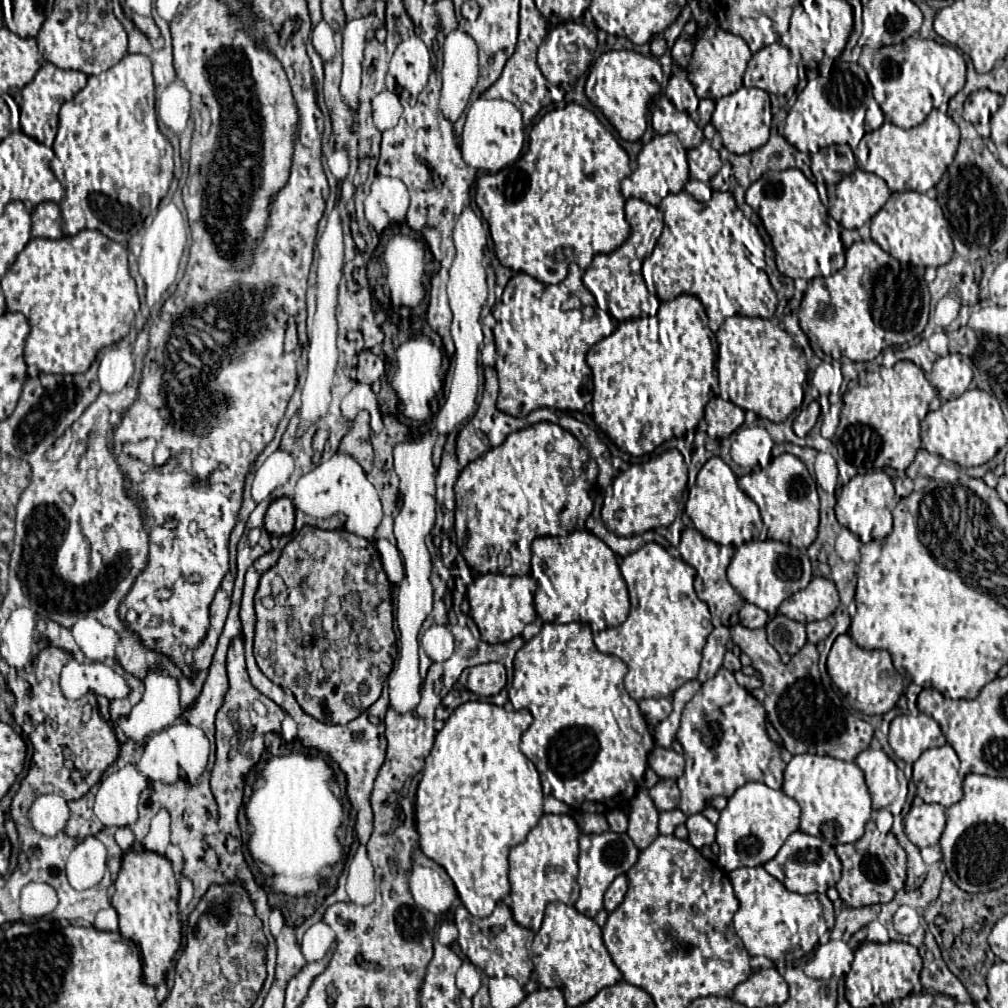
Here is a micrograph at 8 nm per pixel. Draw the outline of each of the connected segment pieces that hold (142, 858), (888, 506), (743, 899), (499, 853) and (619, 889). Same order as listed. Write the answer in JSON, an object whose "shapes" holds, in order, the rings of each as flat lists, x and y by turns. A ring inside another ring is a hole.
{"shapes":[[[141,847,131,849,121,863,121,871,115,879,115,893,111,899,113,909,119,915,119,933,125,935,125,939,131,939,133,943,139,945,141,957,143,957,143,983,159,987,159,983,165,979,165,973,173,961,173,955,181,947,181,921,179,921,179,911,177,911,177,899,179,899,179,889,173,877,173,869,167,857,155,855,151,851,143,851]],[[875,471,875,473,855,475,847,485,843,485,843,491,835,505,835,513,837,513,837,521,843,527,853,531,863,543,869,543,871,539,881,539,889,535,891,511,895,505,897,505,897,497,891,479,883,471]],[[739,867,729,873,729,881,739,899,739,911,735,913,735,933,741,937,749,955,763,955,771,961,785,959,787,951,801,959,809,955,819,941,819,933,828,930,827,919,836,919,832,901,825,893,799,895,787,891,781,881,769,875,763,867]],[[469,701,459,705,437,733,417,787,415,815,421,851,441,865,453,879,459,899,473,917,487,917,509,893,509,849,525,841,543,815,543,791,535,765,521,753,519,739,531,725,529,711,505,711,503,707]],[[619,875,619,877,609,885,609,889,605,891,605,909,607,909,607,911,613,911,613,909,623,901,623,897,625,897,625,893,627,893,627,885,629,885,627,875]]]}

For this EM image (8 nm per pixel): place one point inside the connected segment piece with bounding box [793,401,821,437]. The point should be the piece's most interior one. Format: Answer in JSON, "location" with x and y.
{"location":[804,422]}

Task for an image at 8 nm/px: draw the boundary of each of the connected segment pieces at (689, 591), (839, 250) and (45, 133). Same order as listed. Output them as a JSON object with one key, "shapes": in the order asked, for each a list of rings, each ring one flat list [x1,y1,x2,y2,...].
{"shapes":[[[647,543,621,559,621,573,631,597,629,617,619,627,599,631,595,645,601,653,615,655,629,667,625,689,635,701,669,697,685,681,697,677,703,645,713,631,709,607,695,595,693,567,671,557,657,543]],[[797,169,765,173,747,189,745,199,759,213,775,249,777,269,785,277,811,281,813,277,833,275,845,265,846,248,861,240,857,230,844,230,827,213,815,185]],[[47,63,39,69,35,79,20,93,18,103,20,106,20,128,25,135,37,139,39,143,51,147,55,133,57,133,57,113,59,107,73,99,83,87,87,85,87,75,81,71,65,71,55,67,53,63]]]}

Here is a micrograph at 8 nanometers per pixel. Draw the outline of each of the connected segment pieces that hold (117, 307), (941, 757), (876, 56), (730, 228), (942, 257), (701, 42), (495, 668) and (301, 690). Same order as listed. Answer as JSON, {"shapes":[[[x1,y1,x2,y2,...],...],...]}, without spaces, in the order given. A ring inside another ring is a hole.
{"shapes":[[[83,229,81,233,73,235,73,237,63,237,63,239,31,239,25,249,17,255,17,261,13,263,13,267,5,273,3,277,3,291,5,291,5,299,7,299,7,309,9,311,19,311,25,317,29,317,29,325,31,325,31,333,27,337,25,343,25,363,27,365,37,365,43,373,85,373,89,369,89,365,93,363,95,355,99,353,99,349,109,347,121,339,125,339,131,331,131,325,135,321,135,313,139,309,139,297,137,297,137,289,135,289,135,279,129,275,129,267,127,267,127,249,125,245,107,239,103,233,99,231,89,231]],[[951,745,927,749,913,763,913,781,917,785,917,795,925,803,951,807,963,797,963,779,957,771,959,757]],[[909,37,905,39,905,43,893,47,879,47,873,53,873,67,876,70,867,73,873,97,879,103,883,115,903,129,911,129,923,123,931,109,945,111,947,101,965,85,965,59,946,41,939,43,931,39],[925,75,929,75,929,79,925,79,923,87,921,77]],[[687,191,671,193,665,197,659,205,663,211,665,227,661,237,657,239,657,245,642,265,642,275,651,295,655,295,661,302,671,301,677,295,695,295,709,317,709,327,711,331,717,331,723,321,731,315,745,315,745,317,761,317,761,319,771,319,775,309,777,309,777,295,769,283,767,277,765,257,765,243,757,231,757,227,737,209,733,195,715,191,713,197,705,203,693,199]],[[917,191,891,193,883,209,871,219,871,237,883,251,899,259,902,270,906,271,912,266,924,269,945,265,953,255,949,223,939,203]],[[709,23,709,27,695,41,693,57,685,71,687,71,687,77,689,77,691,85,695,87,699,99,717,101,743,87,743,73,745,73,749,59,751,59,751,51,741,37,737,37,729,31,723,31,717,23]],[[485,663,485,665,467,667,461,673,459,683,479,697,493,697,507,683,505,665,503,663]],[[303,527,299,535,291,543,287,543,277,565,261,577,259,591,255,595,255,607,257,665,273,683,293,691,297,703,307,715,327,725,345,725,361,715,381,695,383,683,397,657,397,639,393,631,391,583,383,573,379,551,371,541,357,537,345,529,321,531,317,527],[275,577,281,577,287,585,287,589,279,595,273,593,271,585],[331,595,337,595,341,603,335,613,327,613,327,601,331,599],[263,597,273,597,275,607,265,609,261,603]]]}

